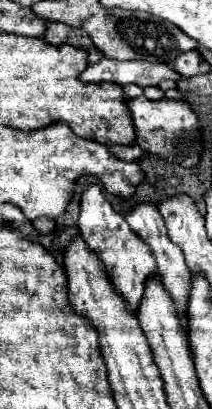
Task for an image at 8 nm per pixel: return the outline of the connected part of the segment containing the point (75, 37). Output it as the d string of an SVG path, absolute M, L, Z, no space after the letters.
M47 22L47 28L45 28L45 34L41 36L45 42L53 44L53 46L61 46L61 44L71 44L75 48L81 48L89 54L89 64L93 62L99 62L103 58L103 54L93 46L91 38L83 32L83 30L77 30L77 28L71 28L67 24L61 24L61 22Z

